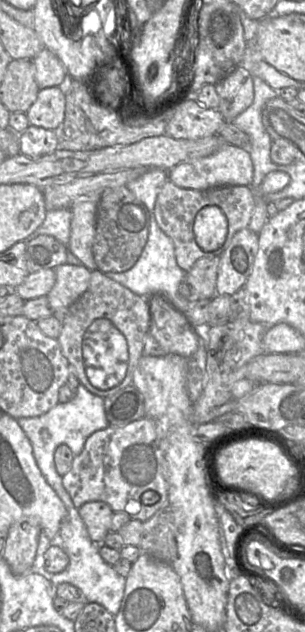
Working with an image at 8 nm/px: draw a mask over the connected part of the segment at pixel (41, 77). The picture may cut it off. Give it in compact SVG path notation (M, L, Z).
M42 49L33 59L35 81L40 89L64 87L72 78L60 59L49 49Z

